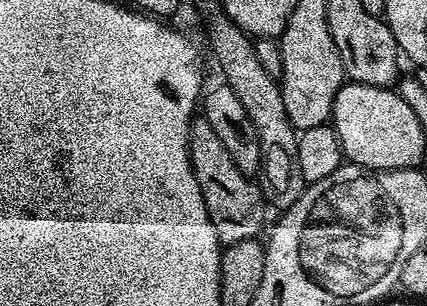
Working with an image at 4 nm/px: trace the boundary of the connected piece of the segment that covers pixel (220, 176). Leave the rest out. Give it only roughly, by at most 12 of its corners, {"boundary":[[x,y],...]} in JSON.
{"boundary":[[207,117],[188,150],[221,246],[265,232],[265,194]]}

